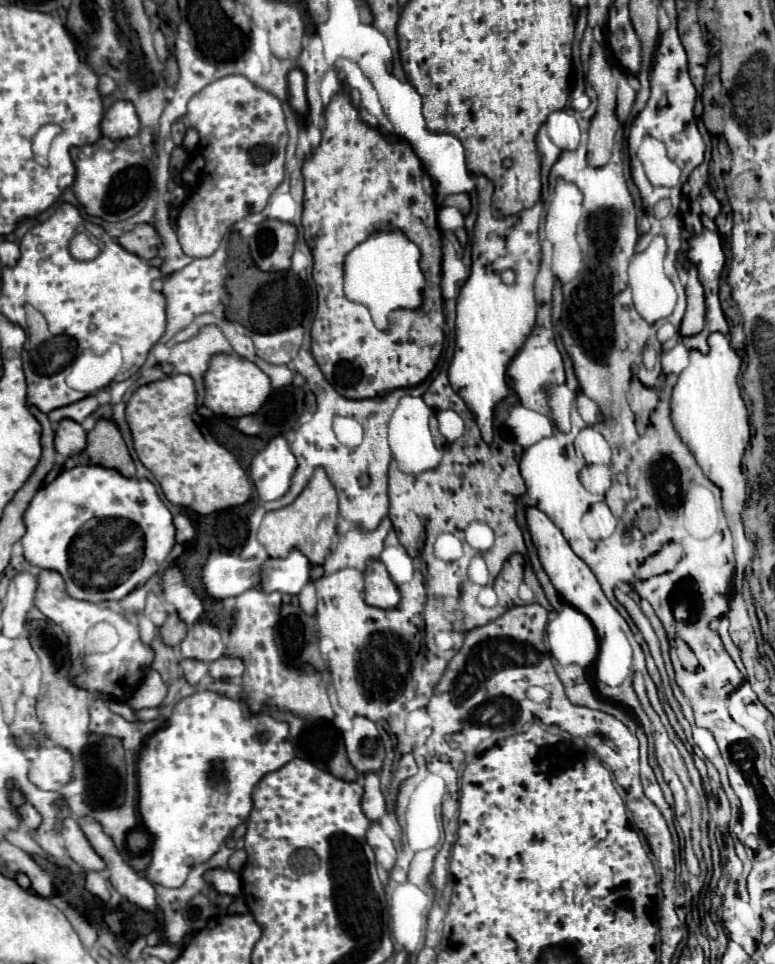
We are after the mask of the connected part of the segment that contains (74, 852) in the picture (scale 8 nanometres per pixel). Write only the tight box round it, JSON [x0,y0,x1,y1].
[61,818,105,872]

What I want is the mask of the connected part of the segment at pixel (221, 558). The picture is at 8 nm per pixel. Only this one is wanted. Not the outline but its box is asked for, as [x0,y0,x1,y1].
[199,552,263,600]

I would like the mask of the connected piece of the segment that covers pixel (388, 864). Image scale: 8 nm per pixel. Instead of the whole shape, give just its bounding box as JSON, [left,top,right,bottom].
[367,822,397,870]

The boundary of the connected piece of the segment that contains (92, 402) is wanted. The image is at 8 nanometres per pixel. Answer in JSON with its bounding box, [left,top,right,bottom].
[47,396,99,424]

